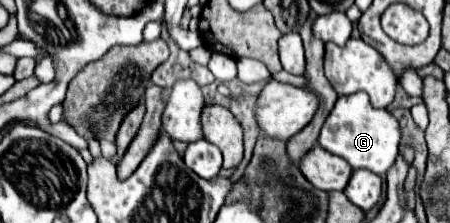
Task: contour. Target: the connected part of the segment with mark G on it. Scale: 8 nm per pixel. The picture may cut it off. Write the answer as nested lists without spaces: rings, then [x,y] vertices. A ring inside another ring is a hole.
[[[363,91],[345,97],[341,95],[325,119],[319,135],[319,145],[323,149],[343,157],[353,169],[369,169],[377,175],[387,173],[387,169],[395,163],[399,155],[399,141],[401,131],[397,119],[385,109],[375,109]]]

